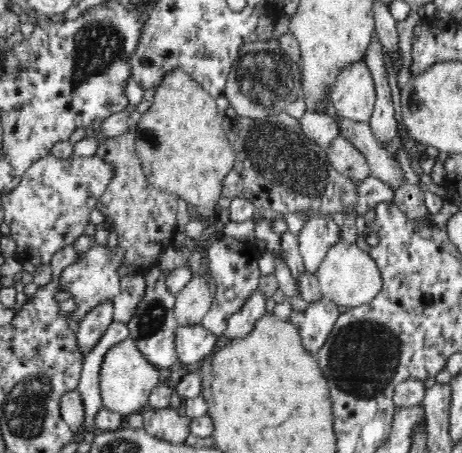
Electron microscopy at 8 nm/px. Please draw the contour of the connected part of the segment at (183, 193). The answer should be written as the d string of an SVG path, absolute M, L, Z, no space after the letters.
M170 71L161 80L151 106L139 116L133 130L136 152L148 181L195 206L203 216L201 220L215 216L217 201L222 196L222 182L237 157L223 129L226 114L219 112L215 99L187 71Z

